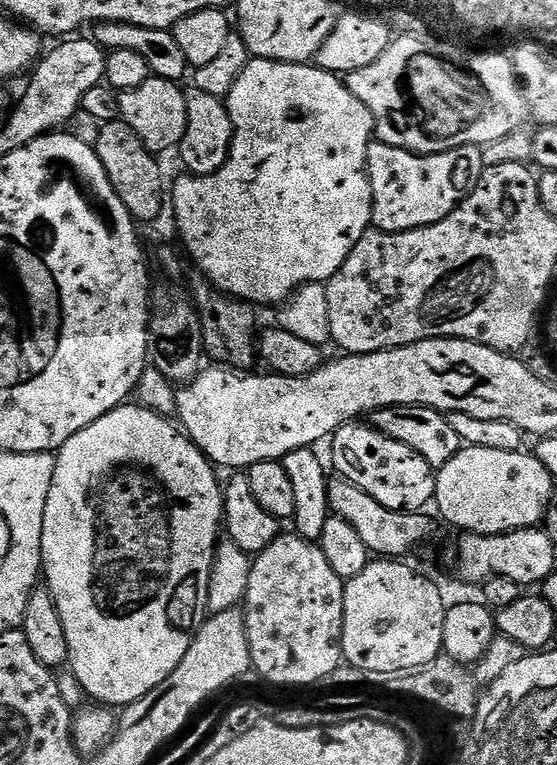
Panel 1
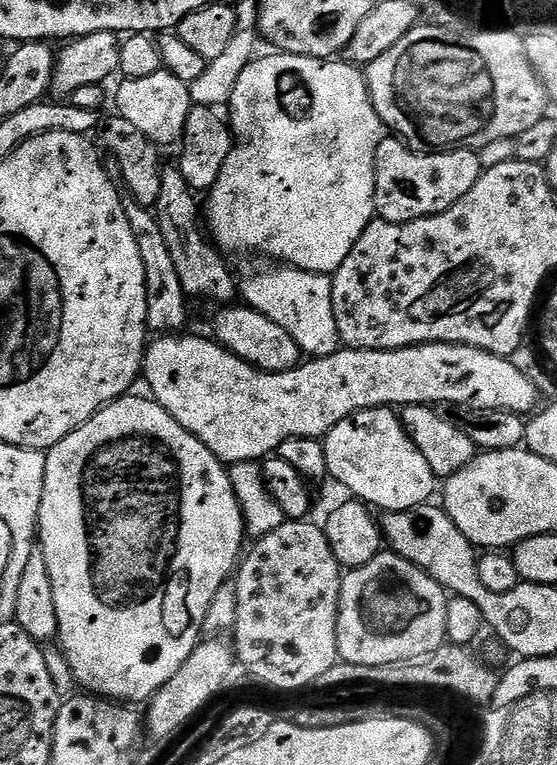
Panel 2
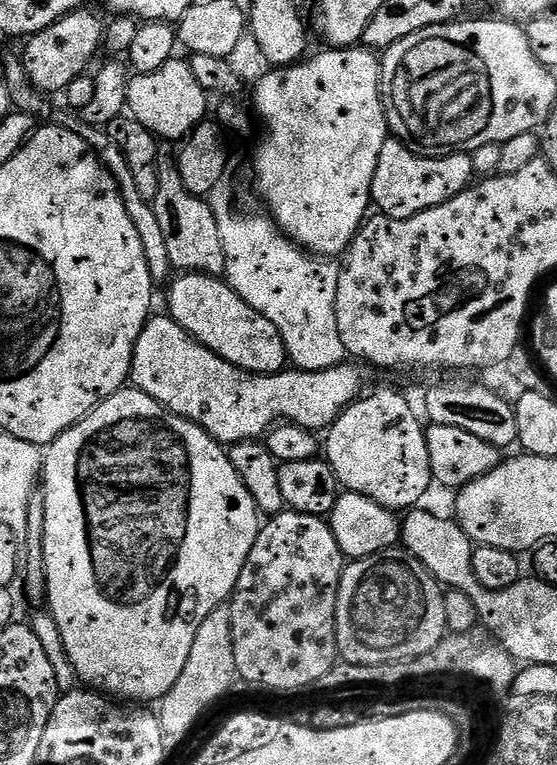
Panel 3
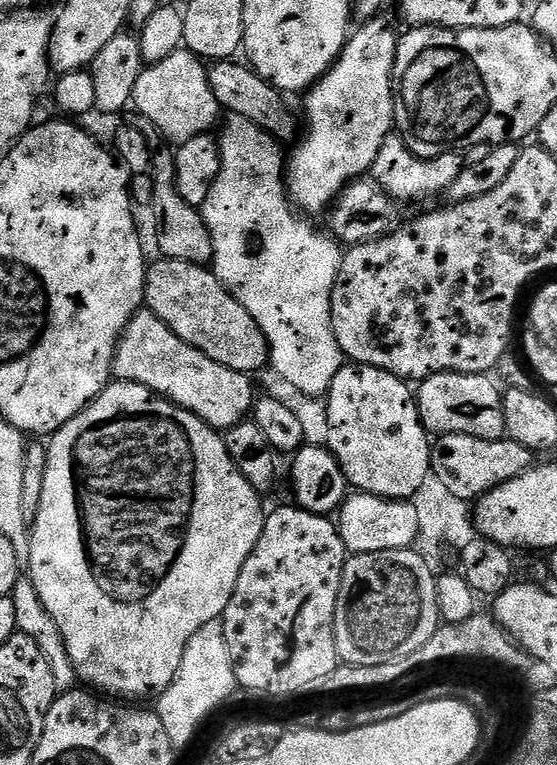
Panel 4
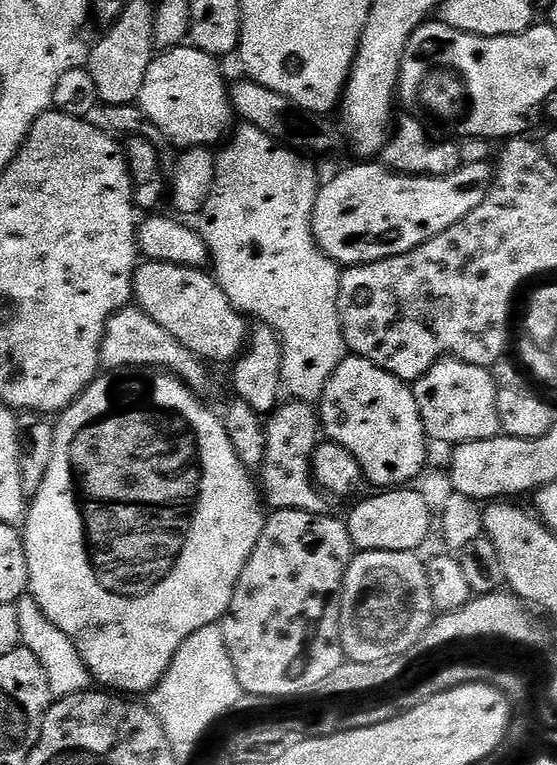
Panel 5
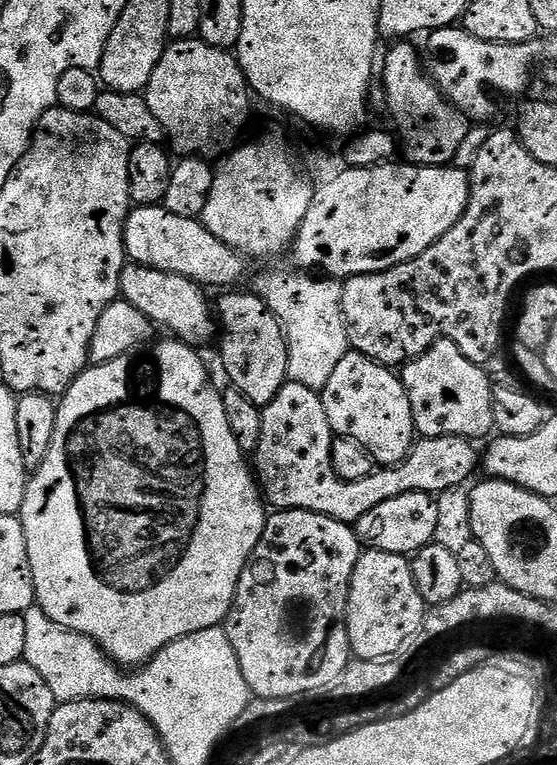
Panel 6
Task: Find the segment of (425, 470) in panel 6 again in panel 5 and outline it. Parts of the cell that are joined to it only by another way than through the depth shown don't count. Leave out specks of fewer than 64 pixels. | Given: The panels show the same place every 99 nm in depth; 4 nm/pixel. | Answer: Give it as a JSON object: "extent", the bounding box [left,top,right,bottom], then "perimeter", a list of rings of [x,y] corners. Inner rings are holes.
{"extent":[258,403,329,516],"perimeter":[[[281,403],[267,417],[262,441],[264,469],[260,472],[260,480],[258,476],[258,484],[269,509],[293,508],[322,516],[329,511],[327,504],[329,501],[326,499],[325,493],[314,486],[314,481],[310,475],[312,452],[316,449],[318,437],[322,432],[318,412],[311,404],[287,403]]]}

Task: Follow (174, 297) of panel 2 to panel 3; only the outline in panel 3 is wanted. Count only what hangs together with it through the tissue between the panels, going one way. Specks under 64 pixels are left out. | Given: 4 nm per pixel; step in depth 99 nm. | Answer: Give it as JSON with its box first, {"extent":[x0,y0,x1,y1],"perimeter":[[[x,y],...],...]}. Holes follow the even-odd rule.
{"extent":[52,108,173,284],"perimeter":[[[62,108],[55,112],[52,116],[53,123],[62,128],[70,130],[71,133],[78,134],[83,141],[96,152],[96,155],[106,166],[108,173],[115,178],[119,192],[122,194],[123,205],[126,208],[126,214],[130,215],[130,220],[134,224],[134,228],[138,231],[138,236],[142,241],[142,248],[145,251],[147,266],[150,269],[151,280],[154,284],[167,283],[171,277],[173,266],[168,256],[168,249],[161,227],[153,212],[151,203],[142,198],[139,193],[138,186],[135,185],[134,174],[130,171],[130,166],[126,163],[125,155],[118,148],[118,144],[114,143],[107,134],[107,131],[99,125],[88,124],[81,115]]]}

